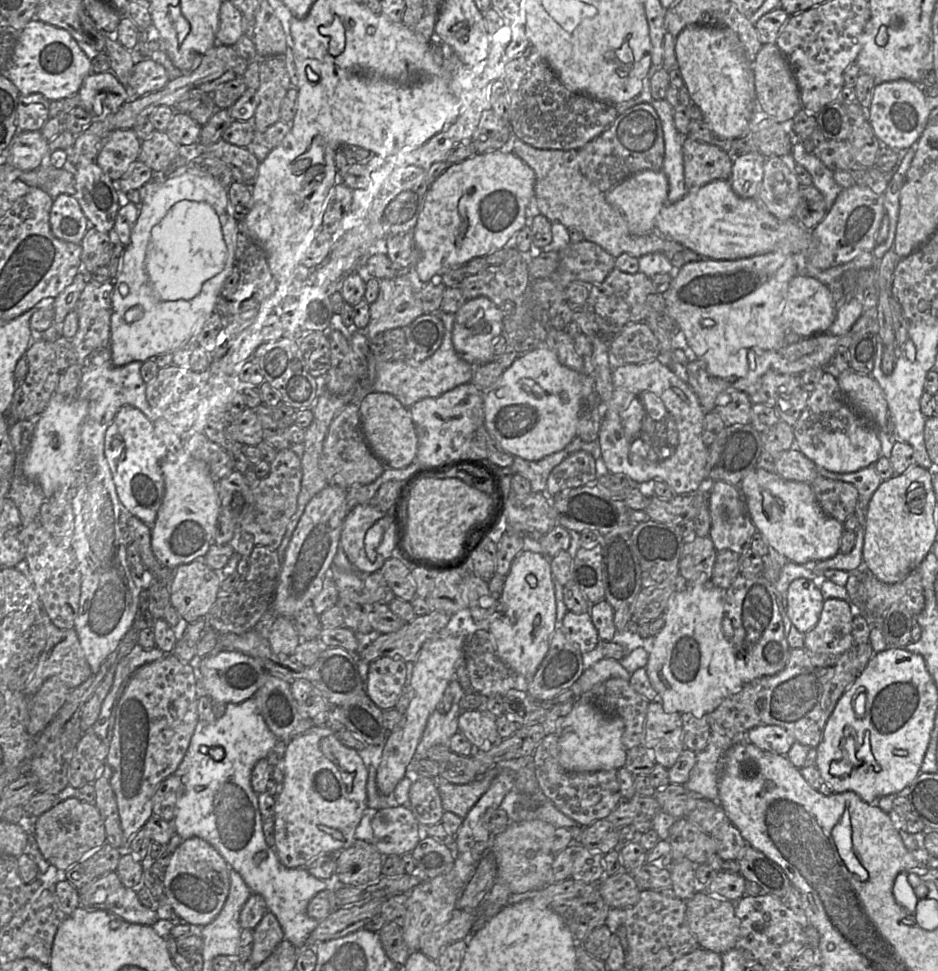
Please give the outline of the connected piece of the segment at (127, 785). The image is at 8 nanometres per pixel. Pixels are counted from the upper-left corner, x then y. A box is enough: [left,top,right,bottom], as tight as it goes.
[106,653,200,842]

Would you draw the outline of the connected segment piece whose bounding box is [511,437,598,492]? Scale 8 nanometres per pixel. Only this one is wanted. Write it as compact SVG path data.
M575 437L562 450L552 453L538 461L528 461L521 457L514 457L511 468L514 474L521 474L529 480L532 492L546 492L548 477L555 466L576 451L584 450L592 454L596 446L598 446L598 440L585 442Z

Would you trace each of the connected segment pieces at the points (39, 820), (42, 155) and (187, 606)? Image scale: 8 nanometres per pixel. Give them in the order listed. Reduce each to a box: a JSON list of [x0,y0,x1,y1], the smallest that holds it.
[[28,797,106,870],[1,130,49,171],[169,558,221,622]]

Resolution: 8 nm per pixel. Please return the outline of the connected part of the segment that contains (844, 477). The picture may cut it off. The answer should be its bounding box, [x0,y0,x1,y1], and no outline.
[817,464,883,512]

